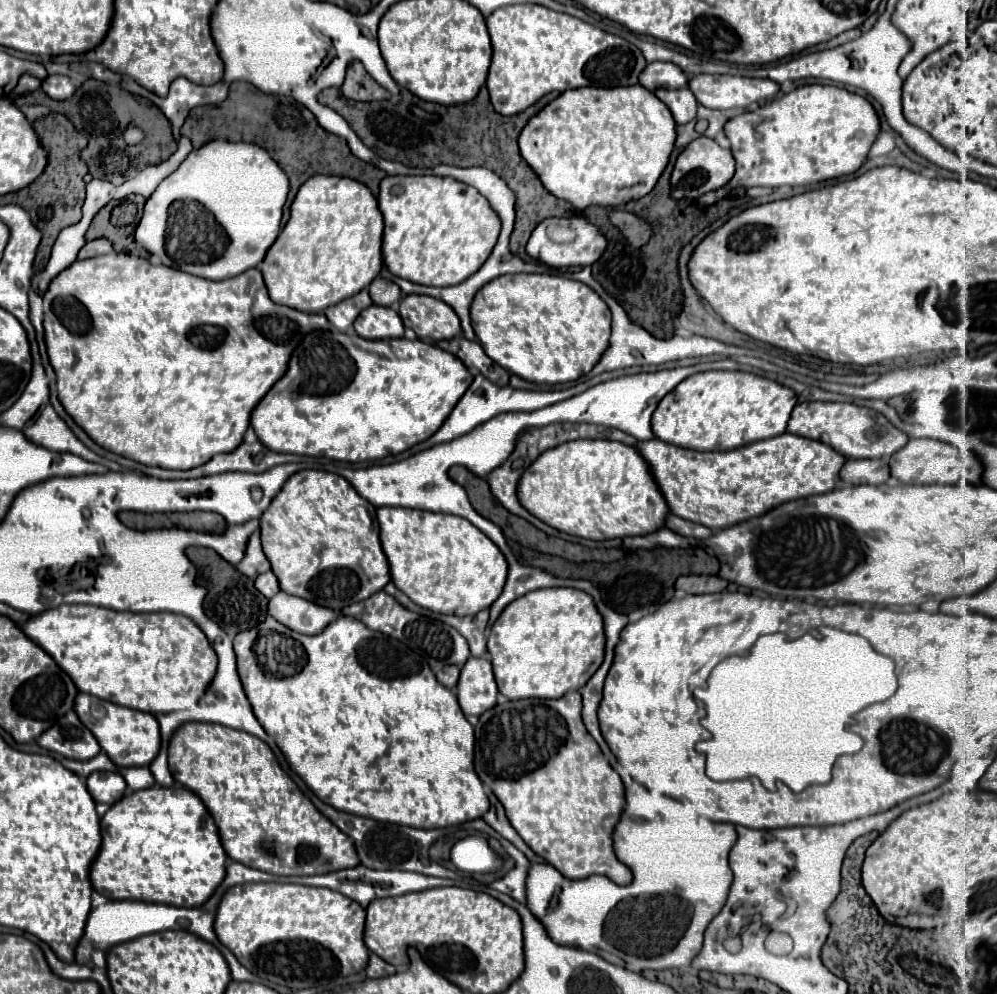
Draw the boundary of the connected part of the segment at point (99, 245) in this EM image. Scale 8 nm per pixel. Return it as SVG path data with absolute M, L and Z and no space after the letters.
M99 238L99 240L93 240L93 242L87 242L81 252L79 252L79 258L93 258L93 256L99 256L99 254L109 254L113 250L113 244L105 238Z

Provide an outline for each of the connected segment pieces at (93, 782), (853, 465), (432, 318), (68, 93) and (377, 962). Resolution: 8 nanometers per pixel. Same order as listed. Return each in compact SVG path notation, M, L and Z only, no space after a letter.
M93 772L87 778L87 790L95 798L95 802L115 804L125 794L125 780L117 772Z
M847 460L841 480L847 484L885 484L889 478L887 460Z
M405 296L399 306L399 316L403 324L413 328L423 340L427 338L439 342L461 334L461 322L455 310L431 296Z
M47 76L41 88L53 100L69 100L77 92L77 86L67 76Z
M369 954L369 964L367 964L367 976L369 978L383 978L383 976L391 976L395 972L395 966L391 966L389 962L381 960L377 954Z

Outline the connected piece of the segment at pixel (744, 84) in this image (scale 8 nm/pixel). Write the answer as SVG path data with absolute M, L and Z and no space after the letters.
M699 74L691 78L689 88L699 104L715 110L747 108L749 104L769 100L779 92L779 84L773 80L725 74Z

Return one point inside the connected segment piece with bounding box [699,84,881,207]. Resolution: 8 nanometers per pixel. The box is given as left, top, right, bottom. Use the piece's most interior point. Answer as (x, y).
(815, 133)

